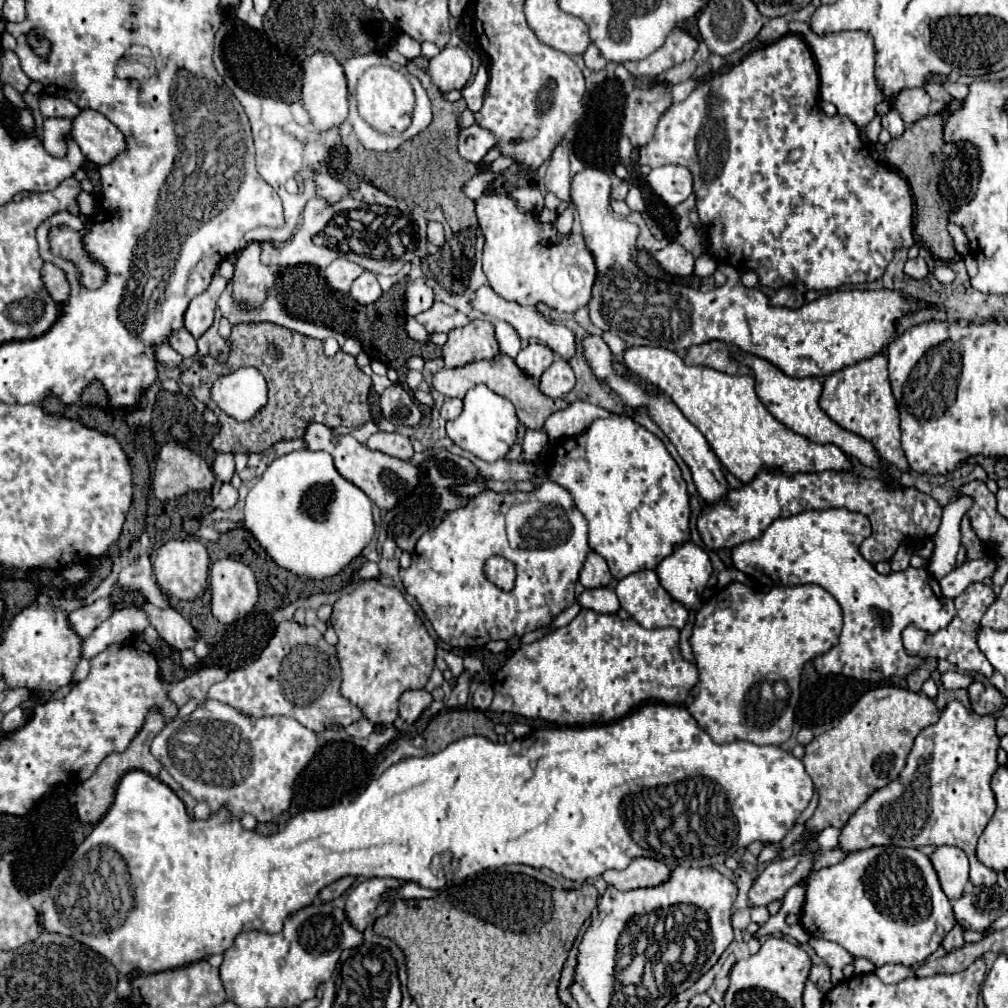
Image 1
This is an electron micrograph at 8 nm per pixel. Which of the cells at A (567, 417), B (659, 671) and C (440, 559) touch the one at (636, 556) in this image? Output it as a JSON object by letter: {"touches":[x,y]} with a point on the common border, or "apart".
{"A":{"touches":[583,430]},"B":"apart","C":{"touches":[576,507]}}

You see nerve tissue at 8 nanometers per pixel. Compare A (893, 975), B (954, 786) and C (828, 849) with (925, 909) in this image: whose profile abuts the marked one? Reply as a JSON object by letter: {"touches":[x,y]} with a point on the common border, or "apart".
{"A":{"touches":[896,963]},"B":{"touches":[886,846]},"C":{"touches":[832,864]}}

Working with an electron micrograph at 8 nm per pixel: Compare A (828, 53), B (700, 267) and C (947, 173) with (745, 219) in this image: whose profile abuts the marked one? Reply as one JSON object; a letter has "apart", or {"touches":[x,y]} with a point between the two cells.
{"A":{"touches":[812,57]},"B":{"touches":[712,256]},"C":{"touches":[911,194]}}

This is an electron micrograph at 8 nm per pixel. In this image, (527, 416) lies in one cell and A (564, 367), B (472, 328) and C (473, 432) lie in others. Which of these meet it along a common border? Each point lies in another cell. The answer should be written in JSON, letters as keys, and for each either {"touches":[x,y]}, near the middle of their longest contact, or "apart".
{"A":{"touches":[545,393]},"B":{"touches":[472,362]},"C":{"touches":[497,394]}}

